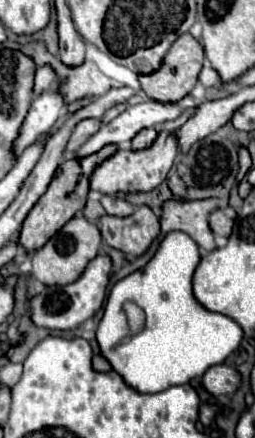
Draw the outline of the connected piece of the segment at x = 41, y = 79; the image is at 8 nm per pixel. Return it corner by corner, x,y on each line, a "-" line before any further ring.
49,64
39,66
35,72
35,94
49,90
49,86
53,84
53,78
55,78
55,74
53,74
53,68

